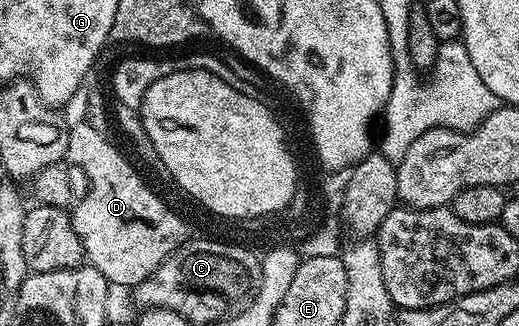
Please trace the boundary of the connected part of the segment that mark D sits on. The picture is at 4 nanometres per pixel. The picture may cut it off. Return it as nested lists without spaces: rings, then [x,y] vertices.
[[[92,121],[69,128],[67,159],[89,182],[85,196],[76,200],[71,211],[88,266],[94,267],[114,288],[137,287],[185,242],[184,221],[141,180],[124,153]]]

